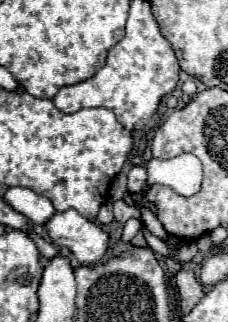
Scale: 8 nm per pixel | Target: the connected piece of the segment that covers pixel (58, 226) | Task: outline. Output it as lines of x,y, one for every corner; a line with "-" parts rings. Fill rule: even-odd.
76,210
56,212
46,224
54,244
66,246
80,264
96,264
110,248
110,232
80,216

